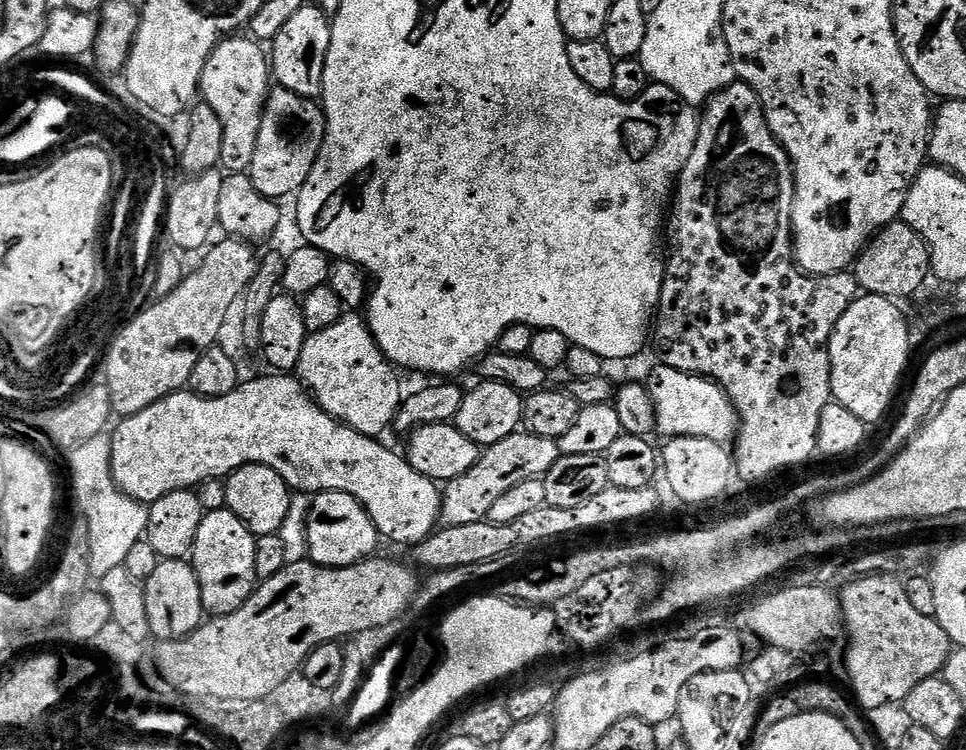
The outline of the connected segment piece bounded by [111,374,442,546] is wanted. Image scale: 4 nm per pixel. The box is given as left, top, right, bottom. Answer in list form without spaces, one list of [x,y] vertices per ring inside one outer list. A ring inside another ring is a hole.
[[[268,375],[272,376],[260,376],[257,380],[245,379],[243,382],[237,384],[234,390],[230,390],[230,394],[226,394],[222,398],[197,396],[196,393],[191,390],[171,392],[169,396],[162,397],[160,400],[154,402],[153,405],[142,410],[141,413],[123,417],[123,419],[119,421],[120,425],[117,426],[116,432],[113,431],[111,433],[112,476],[116,479],[118,487],[130,498],[140,500],[143,504],[150,506],[155,500],[171,492],[192,490],[199,486],[204,480],[227,478],[231,476],[233,472],[237,472],[242,466],[246,466],[247,464],[261,464],[262,466],[270,466],[274,470],[278,470],[278,474],[282,474],[282,478],[288,483],[288,487],[297,493],[315,494],[318,492],[341,492],[342,494],[350,494],[368,511],[377,533],[379,533],[383,539],[385,536],[386,539],[393,540],[396,544],[415,546],[427,538],[431,532],[436,531],[438,525],[441,523],[440,509],[442,507],[442,488],[437,481],[426,478],[426,474],[418,474],[418,470],[414,470],[414,466],[410,466],[410,462],[401,455],[401,453],[399,456],[394,449],[387,448],[386,445],[380,444],[384,442],[368,436],[364,432],[354,430],[349,424],[344,424],[342,421],[334,419],[330,413],[322,410],[320,405],[312,399],[311,392],[300,383],[295,375]]]

